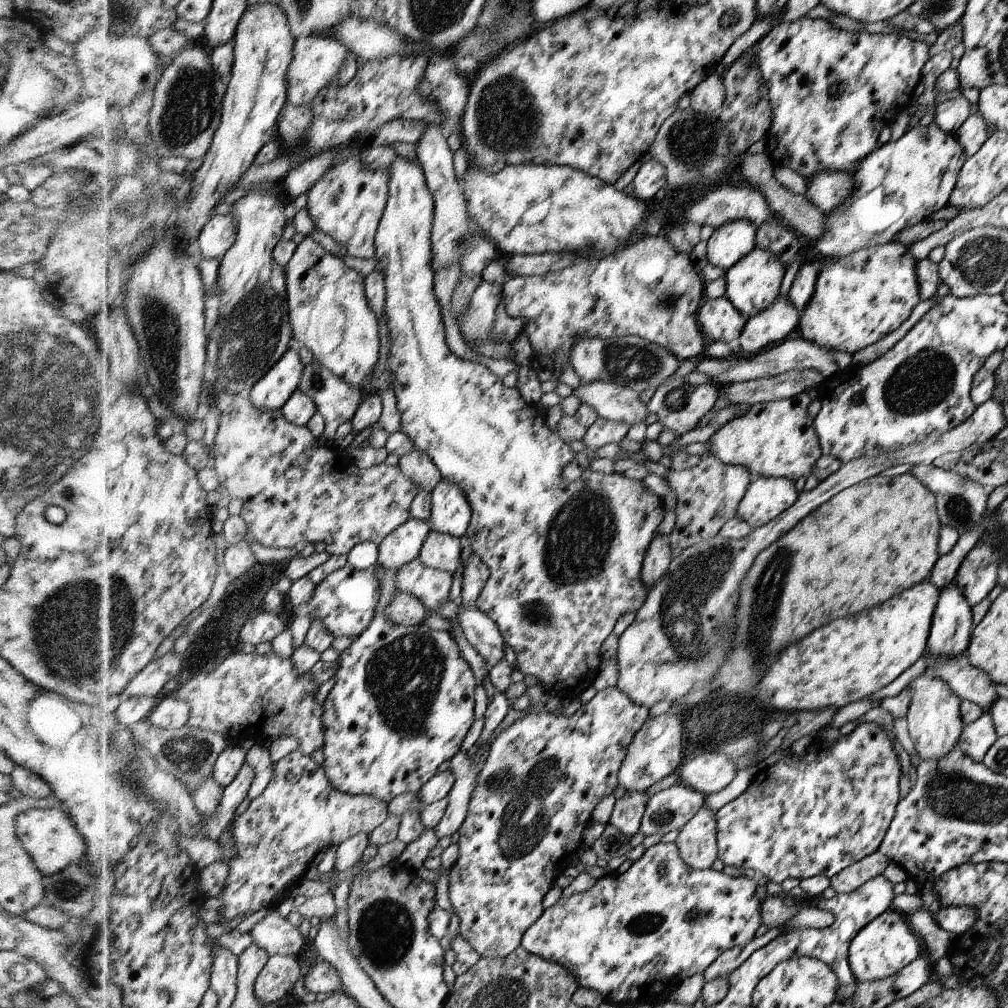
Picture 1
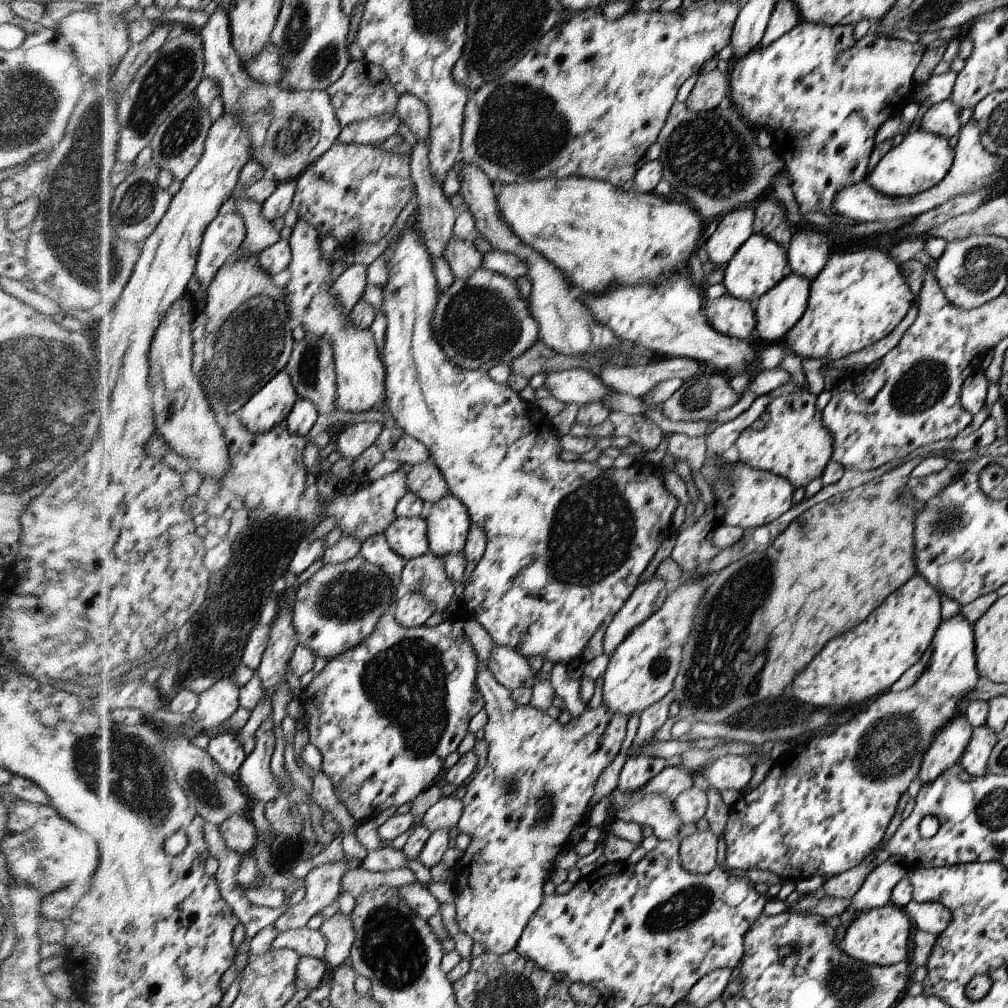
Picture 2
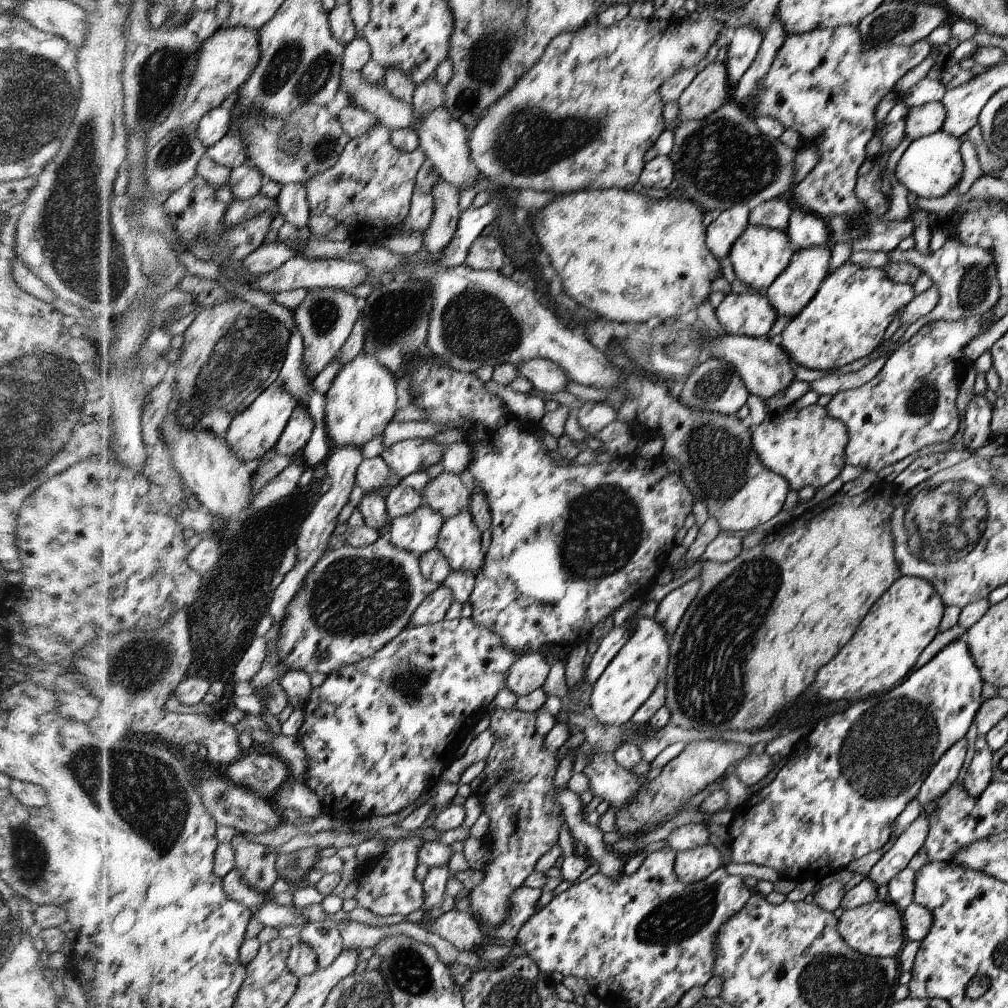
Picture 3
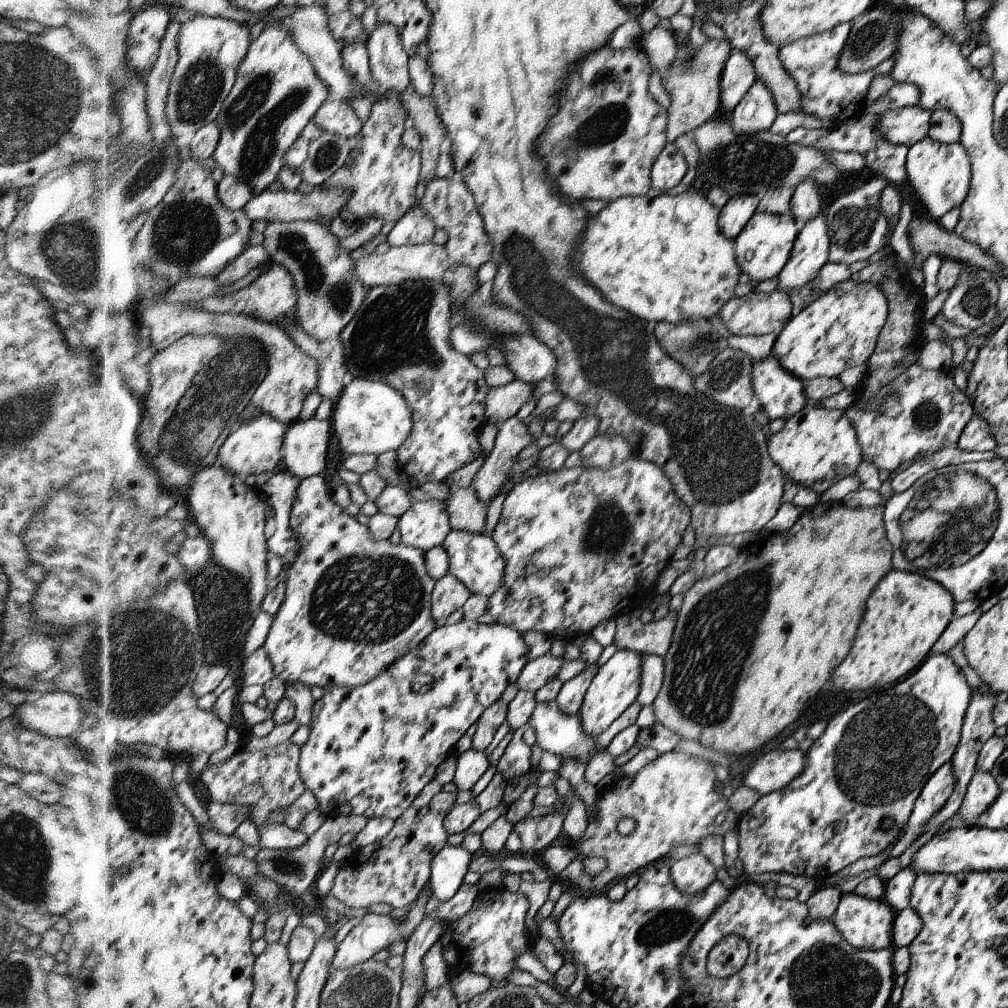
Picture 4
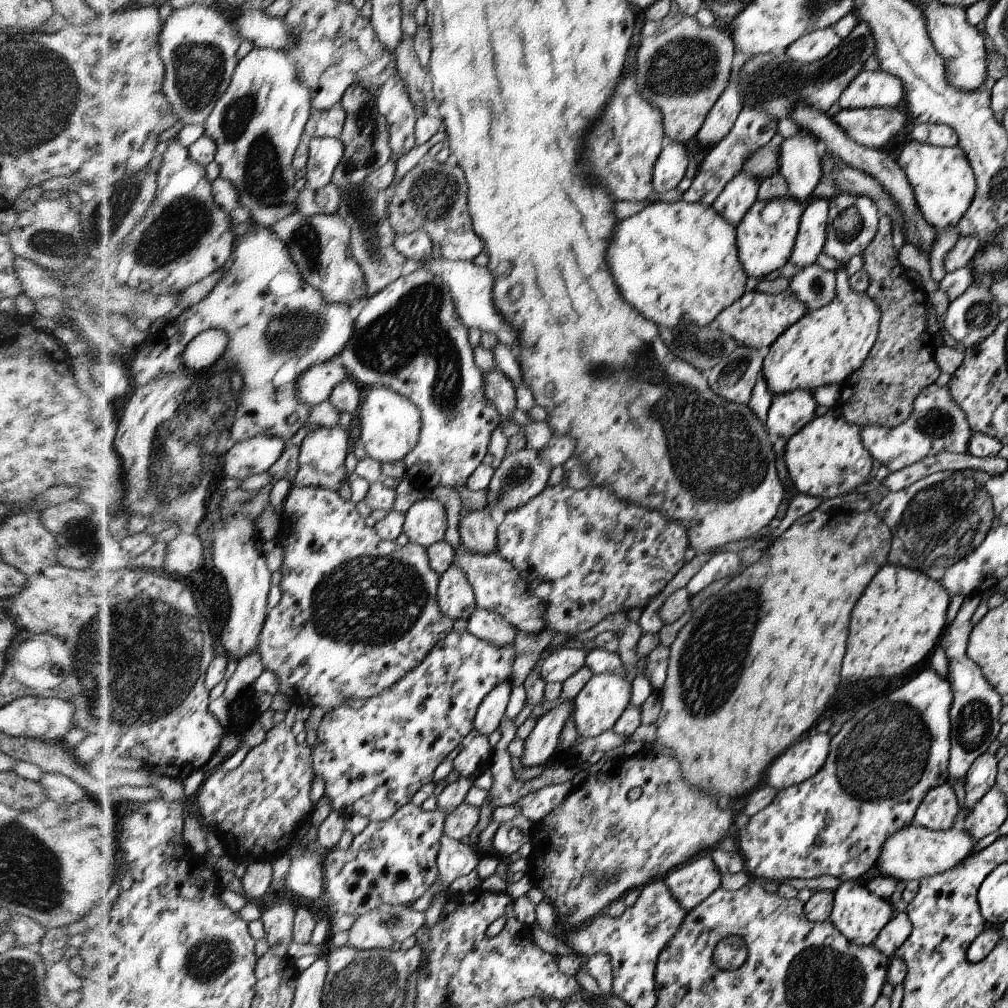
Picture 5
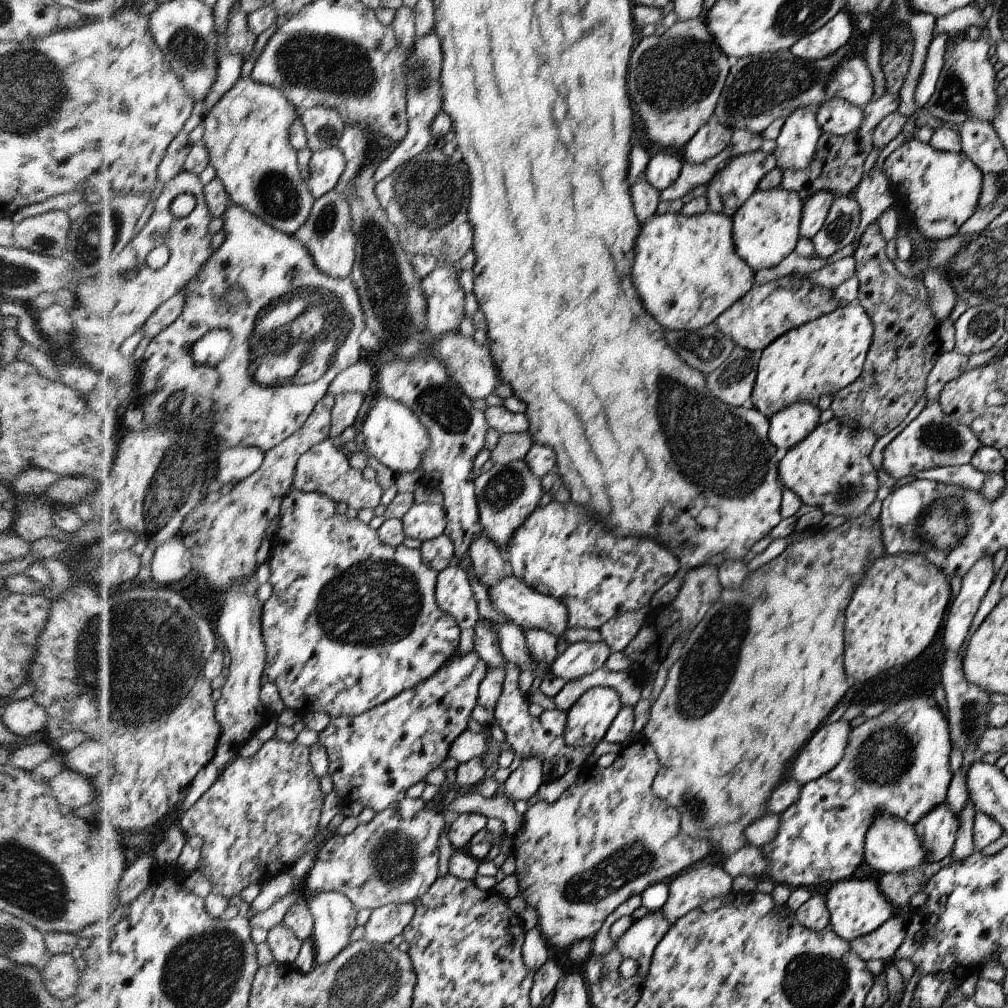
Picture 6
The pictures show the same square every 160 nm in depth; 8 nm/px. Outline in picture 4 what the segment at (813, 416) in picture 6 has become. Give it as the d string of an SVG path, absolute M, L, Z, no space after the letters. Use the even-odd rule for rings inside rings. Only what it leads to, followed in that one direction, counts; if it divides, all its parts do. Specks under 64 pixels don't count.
M772 354L765 361L753 362L753 387L755 402L769 420L789 419L806 404L802 379L786 369L782 372L780 363Z

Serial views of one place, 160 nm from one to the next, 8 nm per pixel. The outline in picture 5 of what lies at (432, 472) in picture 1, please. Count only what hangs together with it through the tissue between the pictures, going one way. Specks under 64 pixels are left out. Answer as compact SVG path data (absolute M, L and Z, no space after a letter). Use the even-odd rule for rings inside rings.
M464 502L463 510L458 524L460 542L466 550L476 552L476 554L492 554L497 551L496 538L498 527L492 520L488 509L478 510L468 514Z

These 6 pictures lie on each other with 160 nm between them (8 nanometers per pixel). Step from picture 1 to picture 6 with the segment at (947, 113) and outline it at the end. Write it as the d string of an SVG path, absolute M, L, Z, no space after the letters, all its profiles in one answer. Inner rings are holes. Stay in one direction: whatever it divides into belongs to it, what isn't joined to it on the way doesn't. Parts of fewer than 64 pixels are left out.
M826 99L815 114L818 127L822 132L846 136L860 127L864 109L853 106L840 99Z

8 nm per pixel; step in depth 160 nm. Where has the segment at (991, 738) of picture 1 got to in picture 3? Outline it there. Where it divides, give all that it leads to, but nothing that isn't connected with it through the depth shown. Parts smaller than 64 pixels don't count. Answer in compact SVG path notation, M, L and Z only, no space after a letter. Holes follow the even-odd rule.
M977 737L974 748L974 757L968 766L963 788L968 791L972 798L978 798L984 793L988 785L994 780L994 771L991 767L993 757L991 747L988 746L985 737Z

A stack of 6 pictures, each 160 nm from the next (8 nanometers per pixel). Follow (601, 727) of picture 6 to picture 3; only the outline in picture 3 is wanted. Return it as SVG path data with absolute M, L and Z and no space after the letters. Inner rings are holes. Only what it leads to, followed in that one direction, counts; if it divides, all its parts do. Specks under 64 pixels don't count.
M640 617L635 634L622 646L602 676L594 682L589 698L589 715L597 723L620 726L630 721L634 713L656 688L662 675L666 676L670 662L670 639L653 618Z

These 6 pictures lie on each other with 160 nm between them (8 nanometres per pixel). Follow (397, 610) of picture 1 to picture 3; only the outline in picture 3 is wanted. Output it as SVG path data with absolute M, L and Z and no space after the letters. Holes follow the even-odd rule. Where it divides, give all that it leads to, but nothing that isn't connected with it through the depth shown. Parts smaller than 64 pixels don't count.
M444 584L440 585L415 610L409 626L422 626L443 621L453 602L454 598L451 588Z

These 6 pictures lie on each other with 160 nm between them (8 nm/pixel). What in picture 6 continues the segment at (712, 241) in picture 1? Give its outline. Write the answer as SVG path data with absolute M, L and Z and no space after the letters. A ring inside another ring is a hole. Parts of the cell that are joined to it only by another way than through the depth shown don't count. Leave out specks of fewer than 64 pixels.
M761 150L750 152L750 154L740 154L732 158L718 174L716 174L707 185L708 211L716 212L729 217L734 216L740 208L758 190L760 180L776 167L774 154L765 154Z

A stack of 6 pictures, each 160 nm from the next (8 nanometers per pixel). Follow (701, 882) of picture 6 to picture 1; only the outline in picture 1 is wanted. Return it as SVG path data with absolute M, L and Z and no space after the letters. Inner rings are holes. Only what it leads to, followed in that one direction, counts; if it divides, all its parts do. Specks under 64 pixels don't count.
M703 806L681 828L675 840L683 861L693 869L710 869L714 860L719 858L717 834L718 819Z

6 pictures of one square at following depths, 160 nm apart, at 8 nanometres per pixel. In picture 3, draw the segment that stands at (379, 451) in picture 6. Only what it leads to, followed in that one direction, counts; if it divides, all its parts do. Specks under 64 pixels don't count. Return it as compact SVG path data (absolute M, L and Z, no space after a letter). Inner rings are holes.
M361 353L335 377L327 396L327 420L323 431L338 448L364 448L386 430L396 412L396 380L373 354Z

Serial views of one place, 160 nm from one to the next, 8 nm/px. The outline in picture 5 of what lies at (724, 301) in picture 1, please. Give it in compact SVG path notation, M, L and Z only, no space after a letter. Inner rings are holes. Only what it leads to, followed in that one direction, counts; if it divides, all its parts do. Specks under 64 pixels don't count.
M788 290L777 295L753 291L745 293L735 305L728 306L715 319L715 325L726 335L734 338L738 346L769 348L796 322L799 322L807 312L807 306L804 306L804 303L796 298L796 294L792 294Z

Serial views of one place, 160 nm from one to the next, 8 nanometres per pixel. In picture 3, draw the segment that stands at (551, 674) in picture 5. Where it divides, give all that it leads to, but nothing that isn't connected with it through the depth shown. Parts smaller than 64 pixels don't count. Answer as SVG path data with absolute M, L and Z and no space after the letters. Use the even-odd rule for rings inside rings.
M526 653L511 667L505 684L517 697L530 694L542 687L550 667L544 655Z

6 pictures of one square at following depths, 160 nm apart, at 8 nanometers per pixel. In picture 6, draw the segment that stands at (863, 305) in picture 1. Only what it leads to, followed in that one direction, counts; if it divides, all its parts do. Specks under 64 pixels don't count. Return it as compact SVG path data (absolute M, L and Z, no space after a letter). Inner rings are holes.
M857 302L849 303L845 307L836 308L830 314L824 314L816 320L806 322L798 328L784 333L778 340L768 345L761 352L757 379L753 388L751 401L763 415L768 418L778 413L784 406L796 402L810 402L817 404L821 397L834 395L851 385L856 378L863 374L866 365L868 350L874 340L874 323L866 311Z

